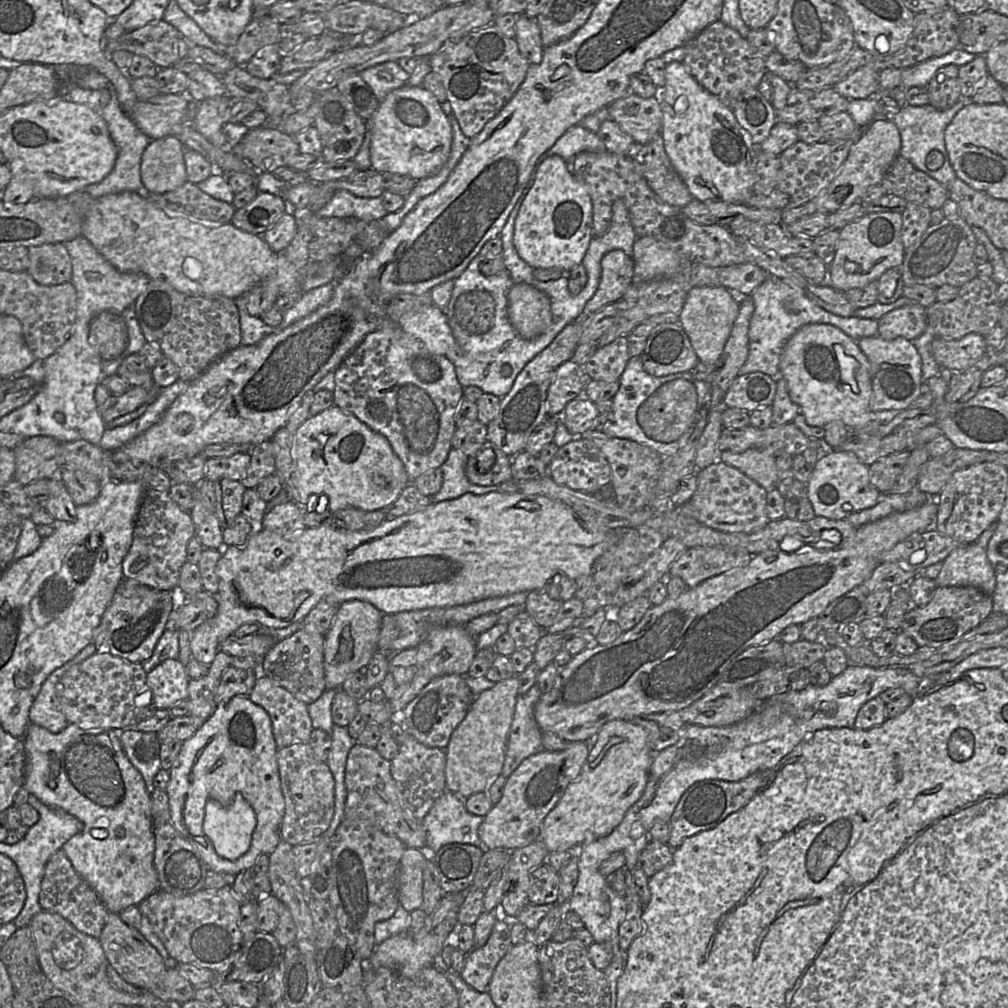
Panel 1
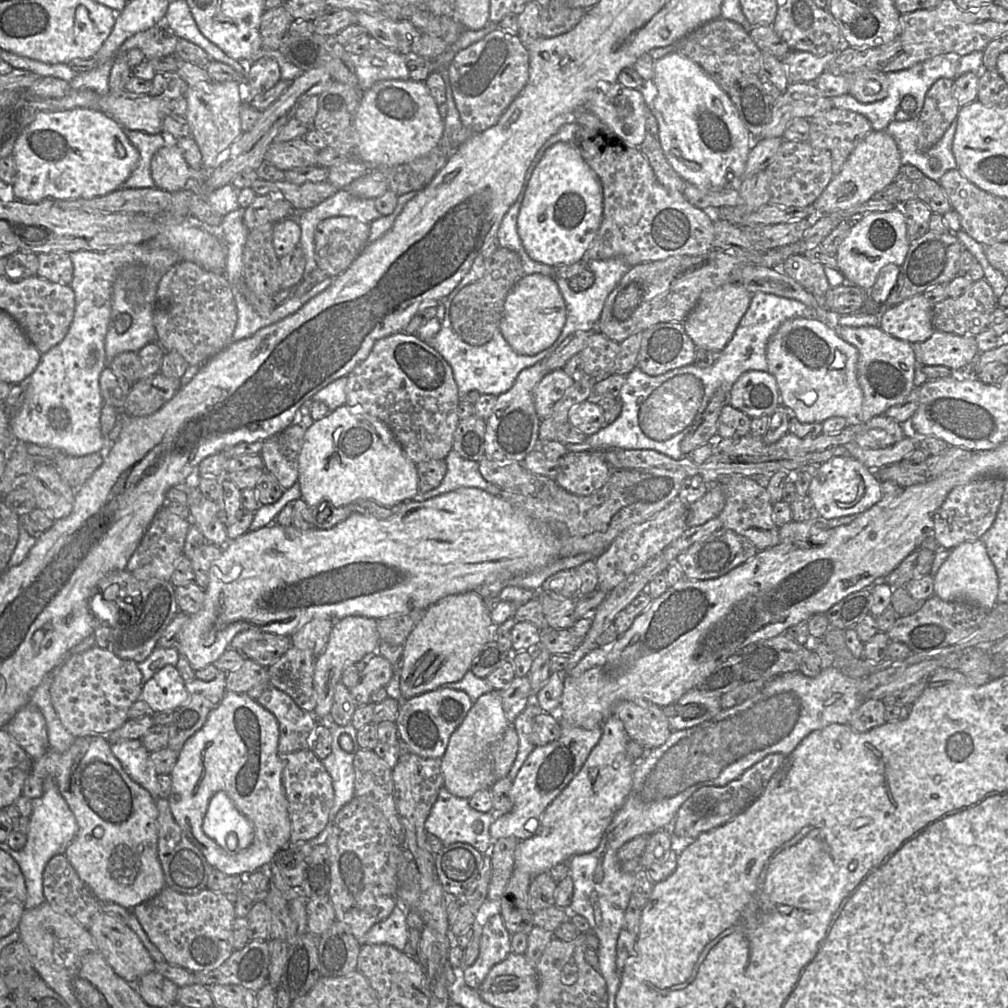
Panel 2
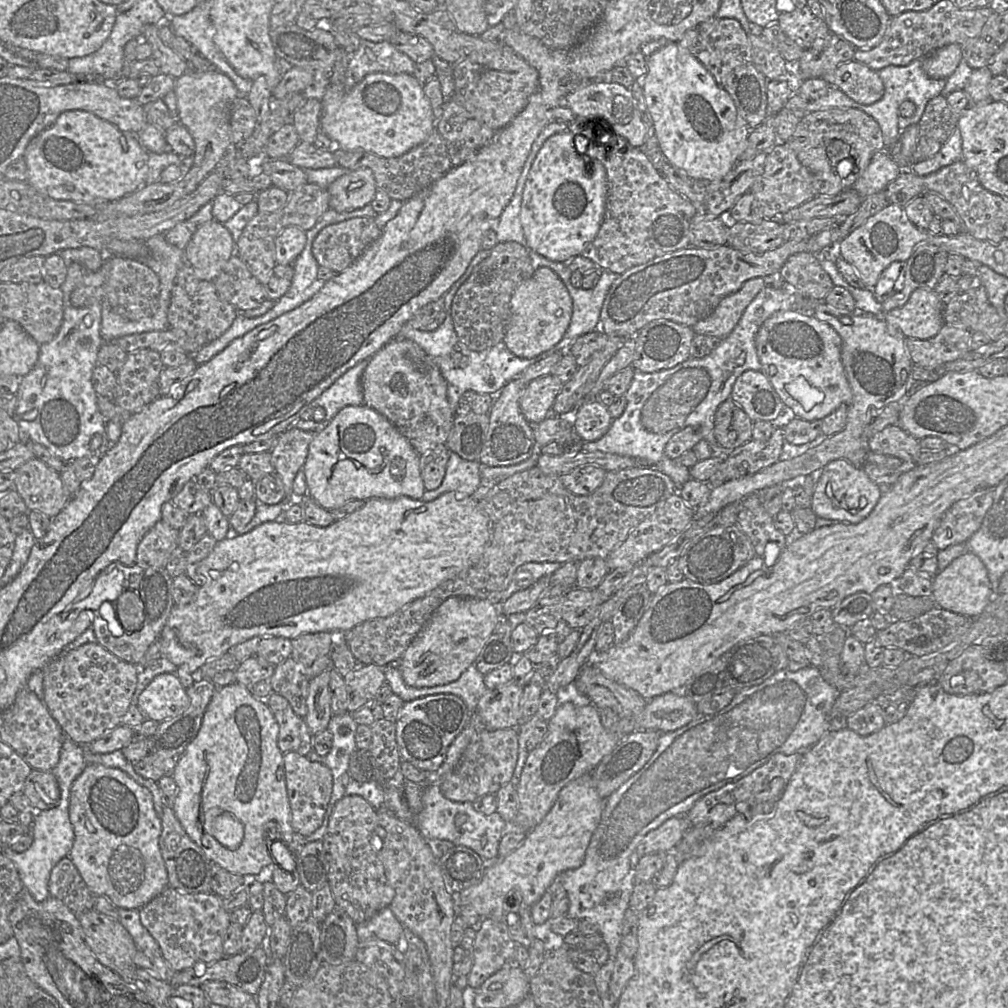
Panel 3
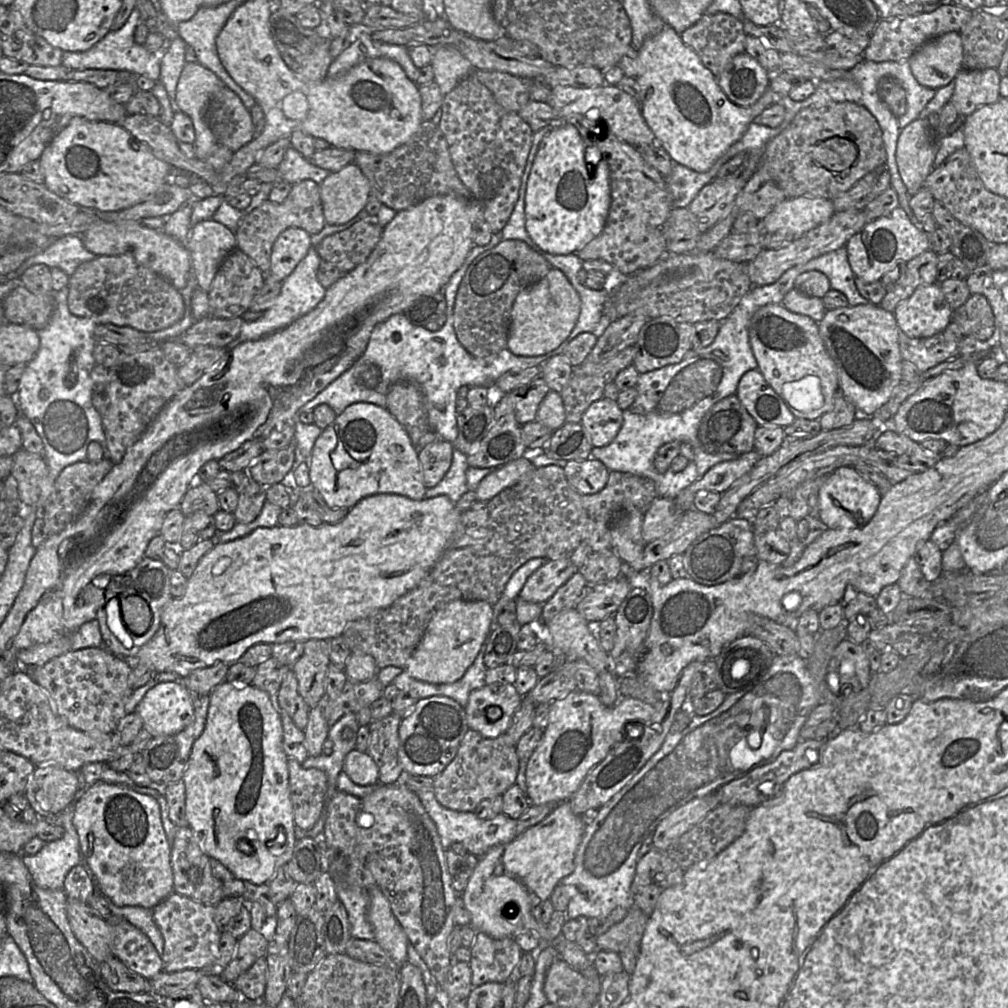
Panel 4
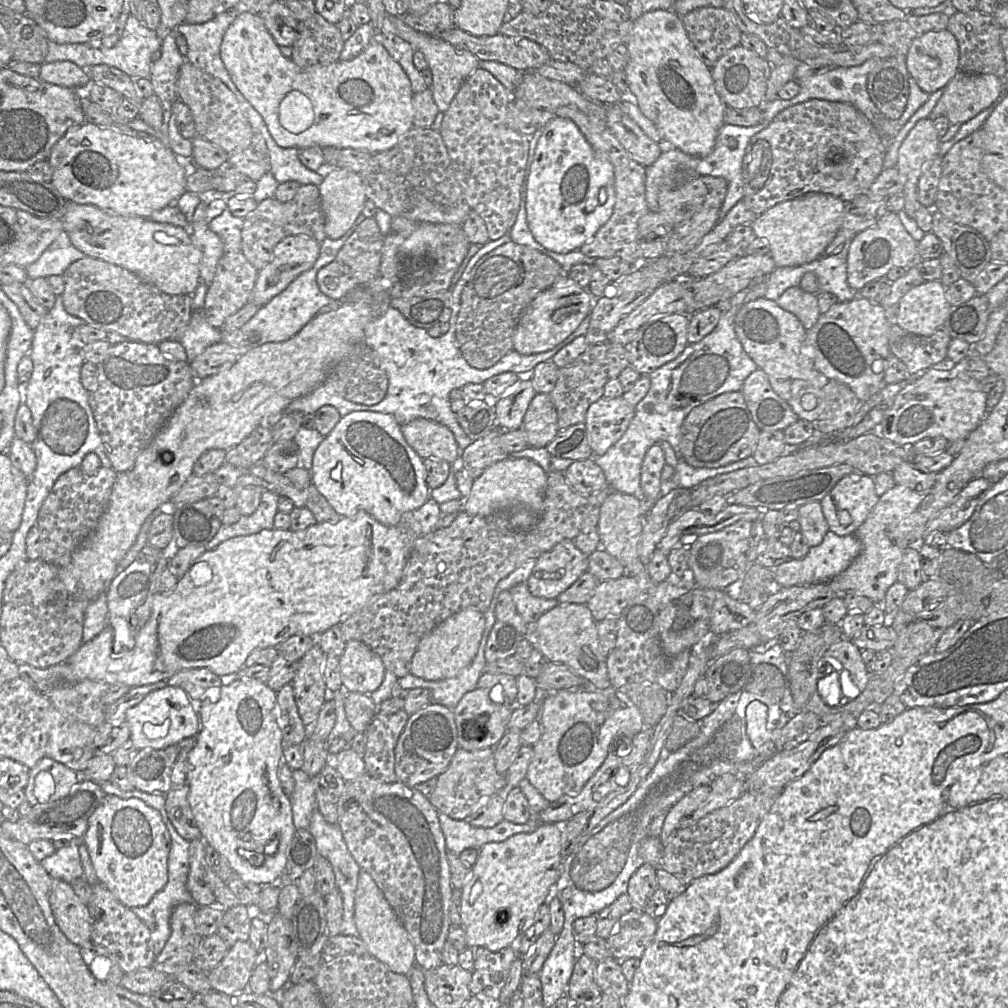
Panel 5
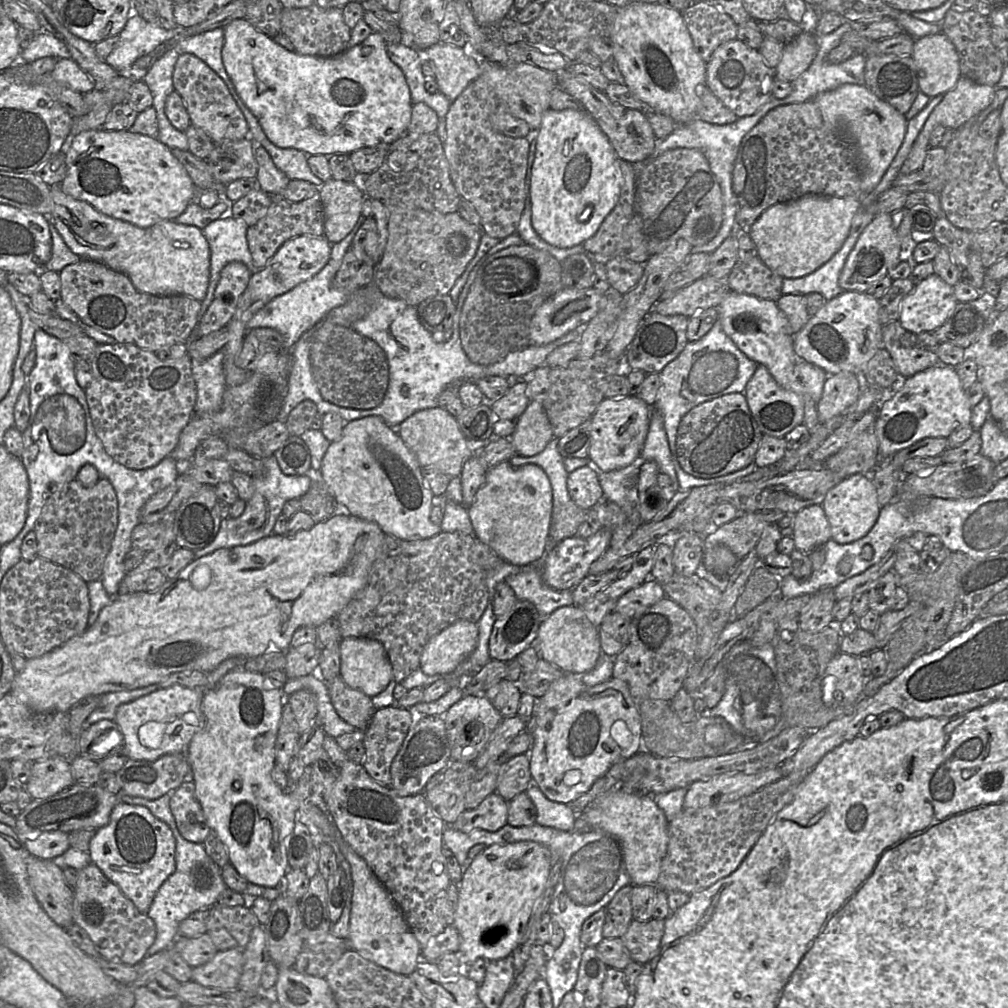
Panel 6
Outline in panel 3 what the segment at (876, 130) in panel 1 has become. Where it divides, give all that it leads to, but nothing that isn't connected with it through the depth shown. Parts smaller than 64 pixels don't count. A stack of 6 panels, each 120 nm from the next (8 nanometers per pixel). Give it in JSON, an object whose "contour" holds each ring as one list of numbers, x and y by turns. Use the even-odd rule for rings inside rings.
{"contour":[[888,149,876,152,865,171,854,182,851,189,866,198,874,193,885,191,901,173,901,167]]}

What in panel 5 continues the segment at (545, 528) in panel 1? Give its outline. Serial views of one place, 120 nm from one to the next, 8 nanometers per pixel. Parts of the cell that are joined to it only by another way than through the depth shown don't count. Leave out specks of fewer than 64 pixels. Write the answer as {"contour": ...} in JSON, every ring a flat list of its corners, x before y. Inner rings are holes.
{"contour":[[428,498,418,509,404,513,401,522,396,526,387,526,367,512,360,510,354,516,337,516,337,520,317,522,299,531,290,529,264,529,258,533,236,536,221,542,212,550,206,550,190,566,187,572,178,580,176,587,171,592,157,592,153,596,152,611,147,622,137,631,136,642,133,649,128,651,114,652,114,634,110,625,105,628,91,641,83,643,80,648,64,661,71,668,70,682,82,680,94,680,107,684,124,684,130,688,157,683,168,680,174,674,185,669,208,668,219,677,238,673,245,666,247,657,254,650,277,647,280,643,295,634,305,634,316,637,335,624,340,624,347,616,363,608,369,601,395,588,402,579,403,571,412,547,412,542,419,536,424,536,438,528,441,515,439,504]]}

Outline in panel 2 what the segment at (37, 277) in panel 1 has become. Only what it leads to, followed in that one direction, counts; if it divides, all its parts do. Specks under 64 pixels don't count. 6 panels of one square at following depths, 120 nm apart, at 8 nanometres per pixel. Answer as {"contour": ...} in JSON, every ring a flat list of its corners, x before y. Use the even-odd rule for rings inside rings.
{"contour":[[52,251,38,256,37,276,52,283,70,285,73,278,73,264,69,253]]}

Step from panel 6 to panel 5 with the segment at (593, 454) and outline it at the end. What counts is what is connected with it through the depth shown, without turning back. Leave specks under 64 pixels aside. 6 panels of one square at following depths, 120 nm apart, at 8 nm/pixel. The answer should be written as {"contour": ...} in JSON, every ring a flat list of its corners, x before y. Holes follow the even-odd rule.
{"contour":[[601,397,594,402,584,422,594,454,605,454,623,436,634,415,635,406,622,397]]}

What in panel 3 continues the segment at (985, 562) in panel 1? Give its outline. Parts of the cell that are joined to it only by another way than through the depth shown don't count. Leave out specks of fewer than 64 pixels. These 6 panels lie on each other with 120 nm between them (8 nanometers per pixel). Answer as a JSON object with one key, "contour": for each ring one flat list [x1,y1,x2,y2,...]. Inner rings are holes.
{"contour":[[968,551,933,578,932,595,943,609,967,617,977,617,990,603,994,593,984,563,977,555]]}

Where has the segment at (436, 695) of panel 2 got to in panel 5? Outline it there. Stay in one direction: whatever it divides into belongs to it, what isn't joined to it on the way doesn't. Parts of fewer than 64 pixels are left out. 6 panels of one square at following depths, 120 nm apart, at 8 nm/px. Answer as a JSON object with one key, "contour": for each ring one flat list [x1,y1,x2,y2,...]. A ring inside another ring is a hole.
{"contour":[[430,702,409,716,395,747,395,774,398,781,415,787,443,773,456,750,457,730,453,711]]}

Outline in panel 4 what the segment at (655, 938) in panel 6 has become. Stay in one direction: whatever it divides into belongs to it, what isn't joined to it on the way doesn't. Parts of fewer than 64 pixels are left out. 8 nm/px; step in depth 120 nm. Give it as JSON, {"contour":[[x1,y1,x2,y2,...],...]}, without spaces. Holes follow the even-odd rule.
{"contour":[[630,907,623,920,596,938,599,950,620,953,625,949,640,952,648,917,637,907]]}

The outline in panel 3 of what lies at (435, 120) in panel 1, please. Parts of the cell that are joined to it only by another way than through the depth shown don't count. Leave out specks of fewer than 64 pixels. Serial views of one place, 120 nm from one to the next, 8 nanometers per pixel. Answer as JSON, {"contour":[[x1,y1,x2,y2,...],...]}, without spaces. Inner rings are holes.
{"contour":[[370,73,353,88,346,92,342,89,343,86,331,86,322,97,320,132,343,150,364,150,383,158,399,157,425,142,435,130,433,108,425,96,423,84,414,75]]}

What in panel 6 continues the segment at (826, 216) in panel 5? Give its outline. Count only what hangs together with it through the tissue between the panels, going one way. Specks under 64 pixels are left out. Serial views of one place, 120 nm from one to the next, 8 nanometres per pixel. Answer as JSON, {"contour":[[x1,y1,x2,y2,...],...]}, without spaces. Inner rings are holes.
{"contour":[[809,193,766,209,749,229,759,258,783,278,800,278,825,264,847,239,860,201]]}

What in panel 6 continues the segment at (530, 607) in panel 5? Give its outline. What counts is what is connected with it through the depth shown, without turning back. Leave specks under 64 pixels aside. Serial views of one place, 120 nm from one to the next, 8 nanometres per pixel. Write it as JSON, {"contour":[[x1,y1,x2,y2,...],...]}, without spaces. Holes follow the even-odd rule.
{"contour":[[524,568,504,580,514,591,517,600,531,602,540,617,544,618,556,609,574,605,573,589,555,590,544,583,540,571]]}

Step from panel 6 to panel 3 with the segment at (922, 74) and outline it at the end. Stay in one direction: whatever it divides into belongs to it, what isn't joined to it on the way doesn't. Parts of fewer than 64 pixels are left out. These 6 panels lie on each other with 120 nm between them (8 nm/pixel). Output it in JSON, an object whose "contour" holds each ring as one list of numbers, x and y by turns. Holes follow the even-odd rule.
{"contour":[[956,43,946,45,923,57,923,70,933,79,948,79,963,58,962,46]]}

